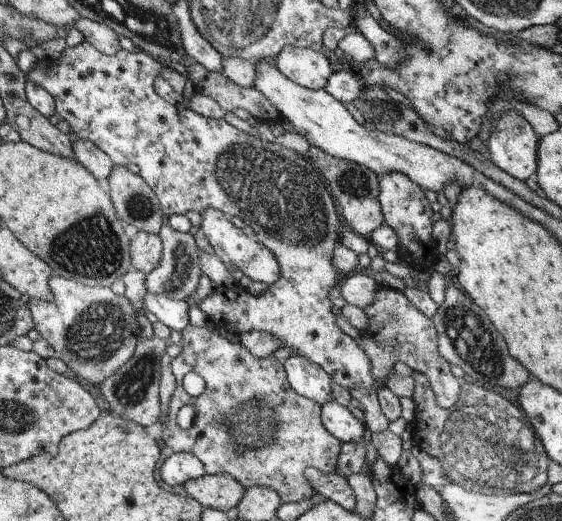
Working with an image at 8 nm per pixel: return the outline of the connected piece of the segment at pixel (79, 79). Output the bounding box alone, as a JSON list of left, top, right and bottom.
[27,42,375,390]

